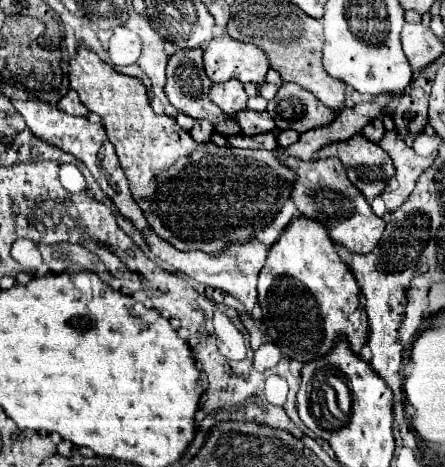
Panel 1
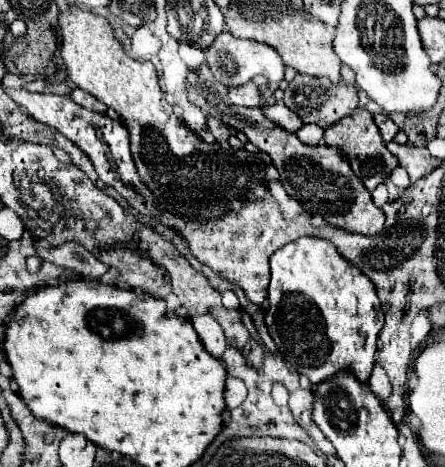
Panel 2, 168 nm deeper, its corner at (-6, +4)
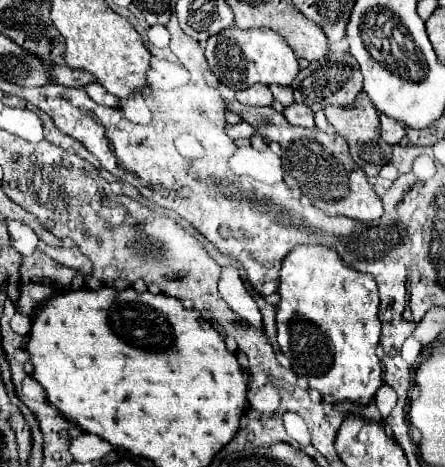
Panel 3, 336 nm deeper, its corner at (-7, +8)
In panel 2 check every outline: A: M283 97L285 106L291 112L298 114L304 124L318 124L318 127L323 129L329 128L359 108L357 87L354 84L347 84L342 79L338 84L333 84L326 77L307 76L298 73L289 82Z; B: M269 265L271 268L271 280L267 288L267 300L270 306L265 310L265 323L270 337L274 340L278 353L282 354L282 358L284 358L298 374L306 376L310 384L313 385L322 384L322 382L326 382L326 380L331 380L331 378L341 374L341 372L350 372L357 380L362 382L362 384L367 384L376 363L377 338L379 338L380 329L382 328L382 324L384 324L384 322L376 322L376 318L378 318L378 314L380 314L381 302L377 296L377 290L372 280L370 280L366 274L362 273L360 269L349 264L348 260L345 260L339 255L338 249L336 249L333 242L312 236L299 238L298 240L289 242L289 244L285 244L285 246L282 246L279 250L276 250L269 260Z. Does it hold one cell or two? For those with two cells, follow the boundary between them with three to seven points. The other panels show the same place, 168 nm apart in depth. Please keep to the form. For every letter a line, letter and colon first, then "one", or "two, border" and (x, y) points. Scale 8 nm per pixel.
A: one
B: one

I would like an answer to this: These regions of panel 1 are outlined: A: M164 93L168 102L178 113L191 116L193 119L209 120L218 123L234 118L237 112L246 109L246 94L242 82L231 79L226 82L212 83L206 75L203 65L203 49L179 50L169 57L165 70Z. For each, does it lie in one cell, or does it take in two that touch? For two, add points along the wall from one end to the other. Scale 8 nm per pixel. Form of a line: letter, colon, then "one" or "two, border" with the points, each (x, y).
A: two, border (213, 83), (207, 91), (207, 96), (230, 117)

